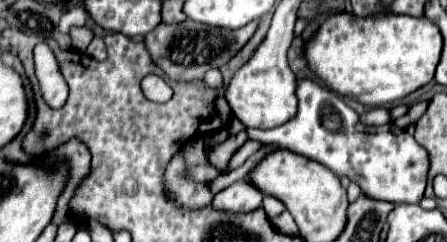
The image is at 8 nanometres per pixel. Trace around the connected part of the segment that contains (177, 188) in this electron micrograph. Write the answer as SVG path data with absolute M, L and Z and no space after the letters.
M177 155L167 165L165 187L171 193L171 197L175 197L175 201L187 209L201 209L209 205L215 197L215 193L209 189L209 183L187 179L187 161L183 155Z

